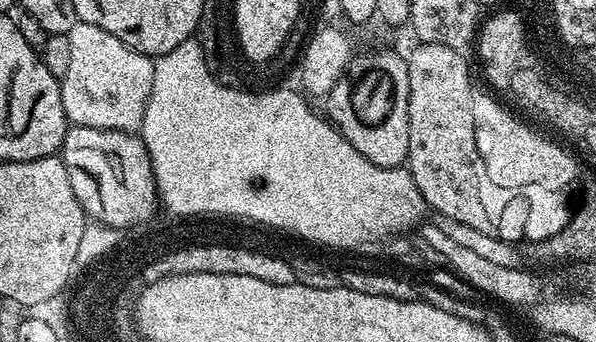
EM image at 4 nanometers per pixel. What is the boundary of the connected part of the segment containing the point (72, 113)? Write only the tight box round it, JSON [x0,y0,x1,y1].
[60,23,154,132]

